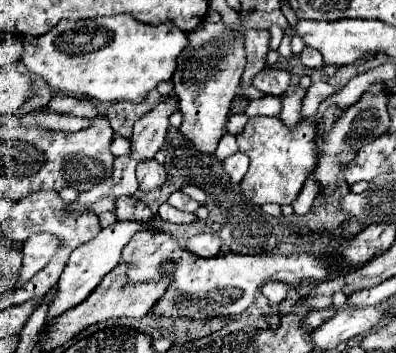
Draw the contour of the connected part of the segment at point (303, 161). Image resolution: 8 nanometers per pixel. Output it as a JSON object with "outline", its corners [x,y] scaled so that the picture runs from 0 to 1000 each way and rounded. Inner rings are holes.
{"outline":[[[641,329],[626,340],[621,363],[596,385],[606,431],[631,448],[631,470],[621,499],[606,516],[611,544],[626,555],[636,578],[737,578],[737,567],[758,550],[773,504],[798,476],[803,419],[798,419],[803,357],[788,334],[763,334],[747,357],[727,363],[702,329]]]}

